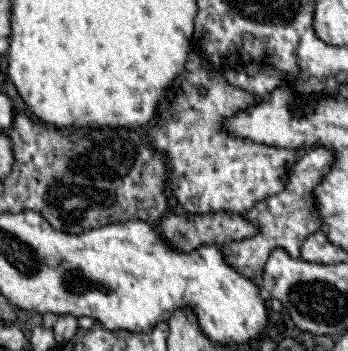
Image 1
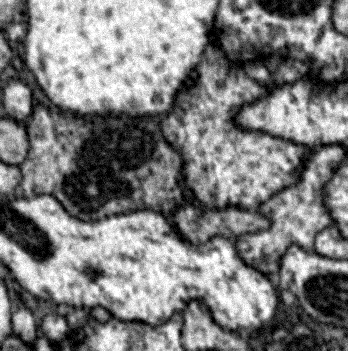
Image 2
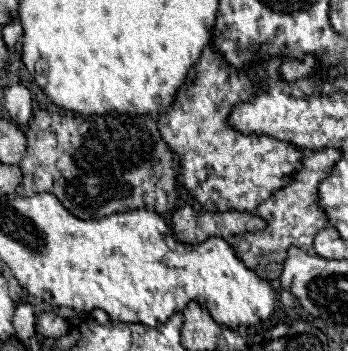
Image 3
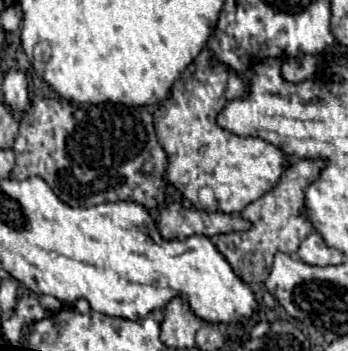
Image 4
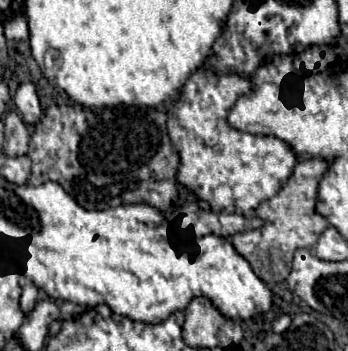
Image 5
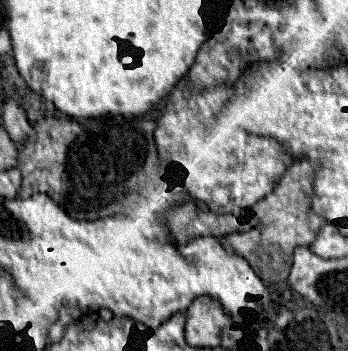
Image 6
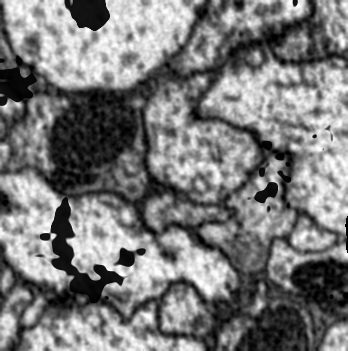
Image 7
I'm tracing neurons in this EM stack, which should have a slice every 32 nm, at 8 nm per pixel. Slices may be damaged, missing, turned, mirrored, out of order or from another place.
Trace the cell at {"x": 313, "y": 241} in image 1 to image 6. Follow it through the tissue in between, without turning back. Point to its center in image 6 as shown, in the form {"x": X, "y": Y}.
{"x": 329, "y": 245}

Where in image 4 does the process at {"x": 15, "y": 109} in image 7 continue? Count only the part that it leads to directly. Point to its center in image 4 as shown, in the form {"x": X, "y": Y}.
{"x": 15, "y": 83}

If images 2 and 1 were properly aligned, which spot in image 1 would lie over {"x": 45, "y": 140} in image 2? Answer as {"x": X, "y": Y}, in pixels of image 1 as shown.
{"x": 27, "y": 153}

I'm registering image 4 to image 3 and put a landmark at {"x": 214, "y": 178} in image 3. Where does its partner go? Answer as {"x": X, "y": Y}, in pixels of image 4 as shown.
{"x": 205, "y": 176}

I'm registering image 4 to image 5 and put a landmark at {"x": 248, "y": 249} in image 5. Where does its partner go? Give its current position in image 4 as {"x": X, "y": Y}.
{"x": 229, "y": 251}

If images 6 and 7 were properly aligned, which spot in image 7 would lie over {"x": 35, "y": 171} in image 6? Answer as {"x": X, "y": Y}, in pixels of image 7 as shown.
{"x": 23, "y": 145}

